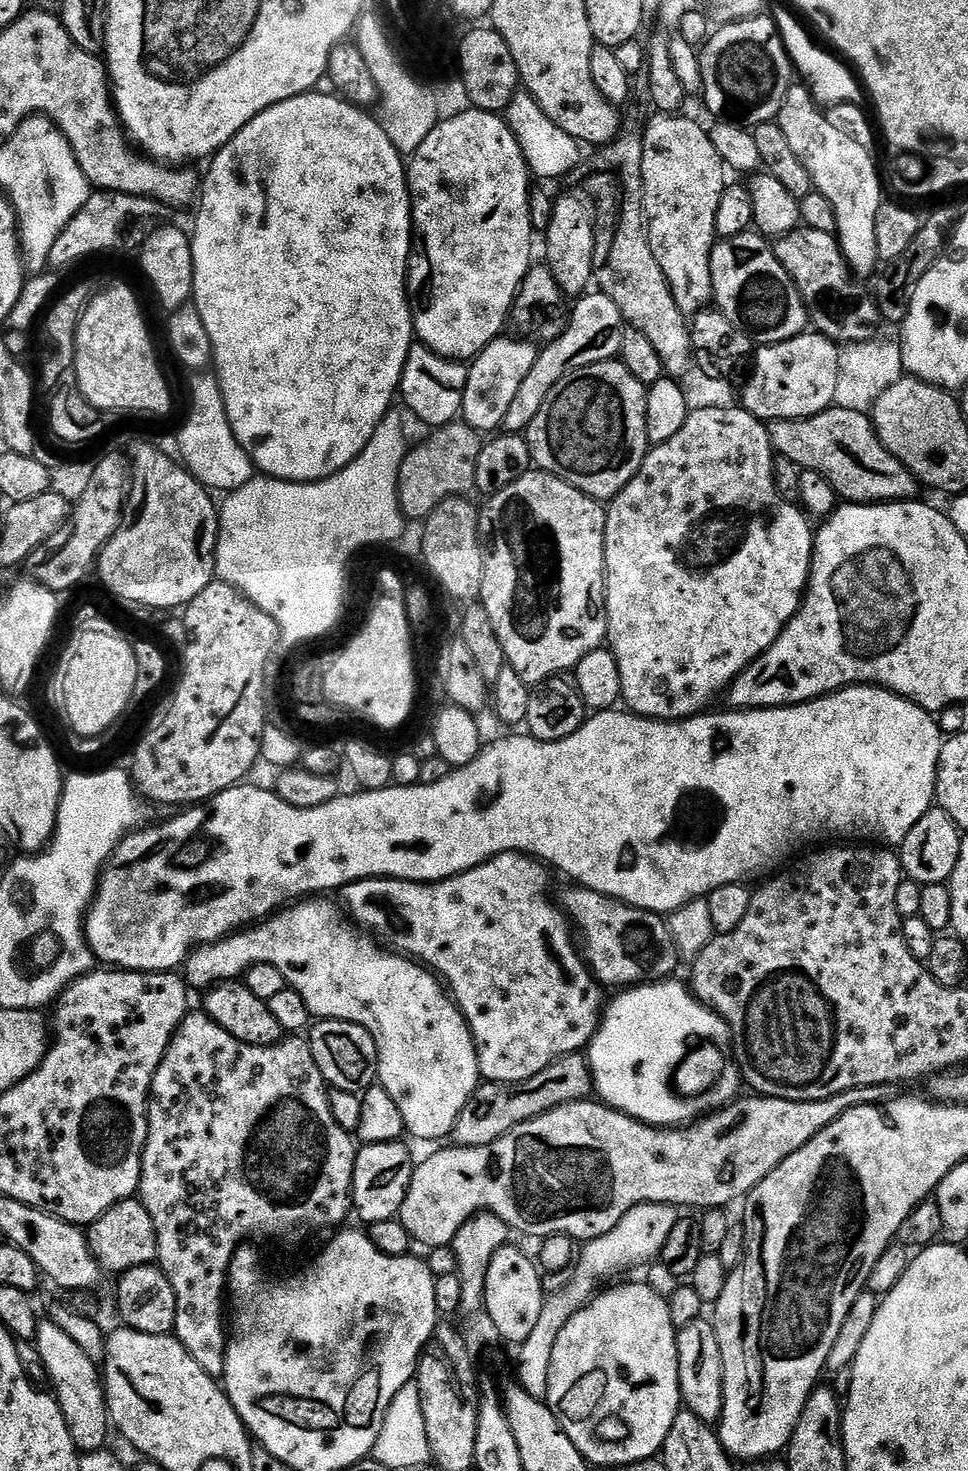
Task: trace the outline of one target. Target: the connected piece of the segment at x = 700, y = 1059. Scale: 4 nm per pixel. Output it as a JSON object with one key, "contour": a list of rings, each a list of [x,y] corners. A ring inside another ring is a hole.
{"contour":[[[660,978],[629,987],[612,1005],[605,1007],[595,1036],[586,1048],[599,1099],[617,1112],[626,1112],[641,1124],[684,1126],[724,1108],[742,1092],[740,1066],[732,1046],[730,1026],[718,1013],[692,995],[687,983]]]}

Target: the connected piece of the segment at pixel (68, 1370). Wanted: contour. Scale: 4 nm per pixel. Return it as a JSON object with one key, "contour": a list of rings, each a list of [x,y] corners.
{"contour":[[[51,1318],[41,1319],[36,1339],[34,1341],[36,1352],[40,1355],[40,1360],[44,1363],[44,1368],[48,1371],[50,1379],[56,1383],[54,1395],[56,1403],[60,1405],[62,1414],[66,1418],[66,1426],[74,1438],[77,1449],[81,1453],[96,1452],[99,1448],[105,1447],[109,1442],[108,1428],[110,1432],[110,1417],[108,1414],[108,1397],[104,1391],[104,1381],[101,1369],[97,1361],[91,1360]]]}

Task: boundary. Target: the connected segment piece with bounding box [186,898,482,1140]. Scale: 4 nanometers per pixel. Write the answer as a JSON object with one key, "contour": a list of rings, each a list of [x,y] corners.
{"contour":[[[332,898],[301,899],[255,926],[237,930],[215,944],[197,947],[186,961],[187,983],[193,989],[211,989],[243,977],[256,964],[278,966],[288,987],[302,994],[302,1002],[306,1002],[310,1014],[317,1021],[354,1022],[372,1035],[380,1059],[379,1087],[384,1088],[386,1094],[394,1098],[398,1110],[402,1110],[409,1137],[417,1136],[420,1140],[451,1137],[462,1110],[482,1080],[476,1043],[468,1028],[468,1021],[435,971],[395,950],[379,948],[375,944],[377,941],[361,931],[337,901],[336,905],[328,899]]]}

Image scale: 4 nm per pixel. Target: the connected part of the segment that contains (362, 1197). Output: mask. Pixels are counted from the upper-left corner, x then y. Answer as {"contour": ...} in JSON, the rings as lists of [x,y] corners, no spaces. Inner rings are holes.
{"contour":[[[391,1140],[381,1144],[365,1144],[356,1153],[352,1202],[355,1215],[365,1220],[365,1225],[399,1217],[400,1207],[412,1185],[414,1159],[404,1142]]]}

